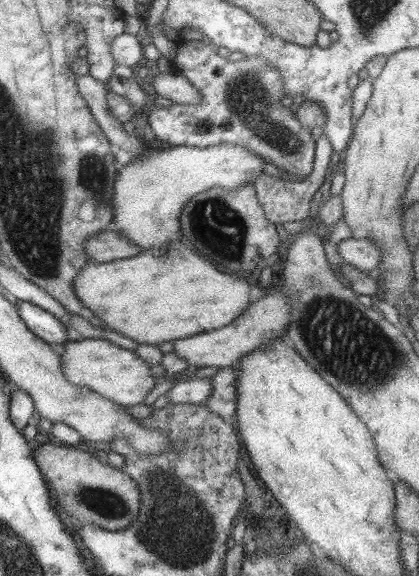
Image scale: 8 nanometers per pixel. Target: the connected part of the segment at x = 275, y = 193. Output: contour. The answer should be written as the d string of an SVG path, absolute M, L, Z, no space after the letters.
M322 132L316 139L314 147L314 161L312 170L307 177L301 179L282 179L273 178L269 175L260 173L258 177L252 182L254 185L255 195L258 199L259 205L263 208L264 216L271 223L287 223L287 221L308 220L309 203L313 197L313 193L317 191L319 185L323 181L323 176L327 171L327 165L331 159L332 147L326 135Z

